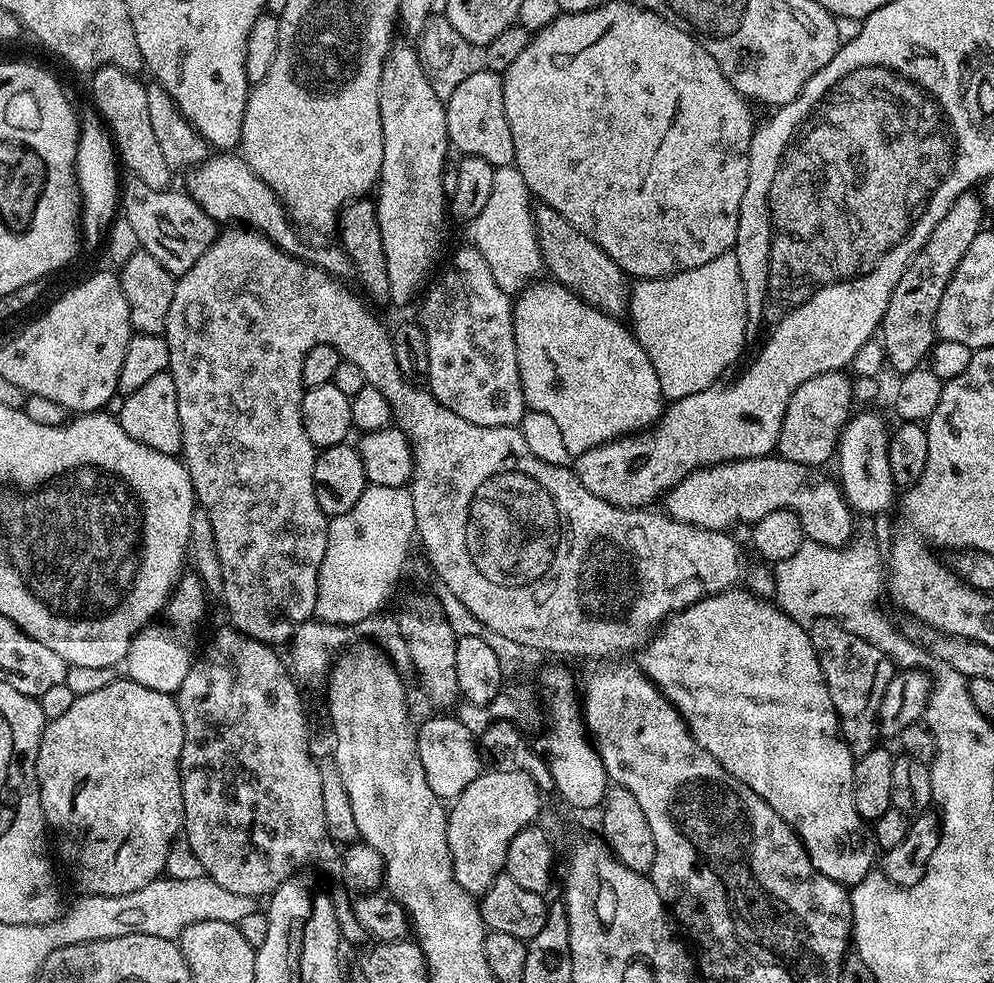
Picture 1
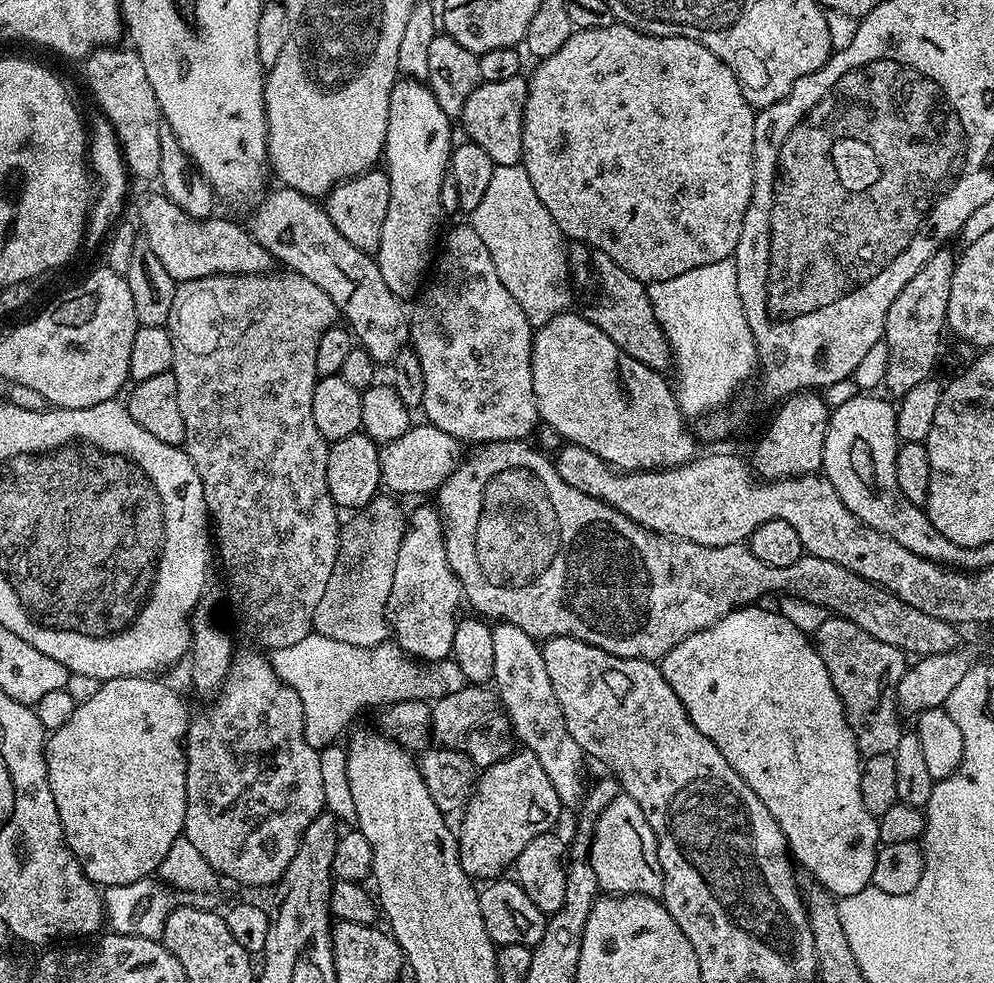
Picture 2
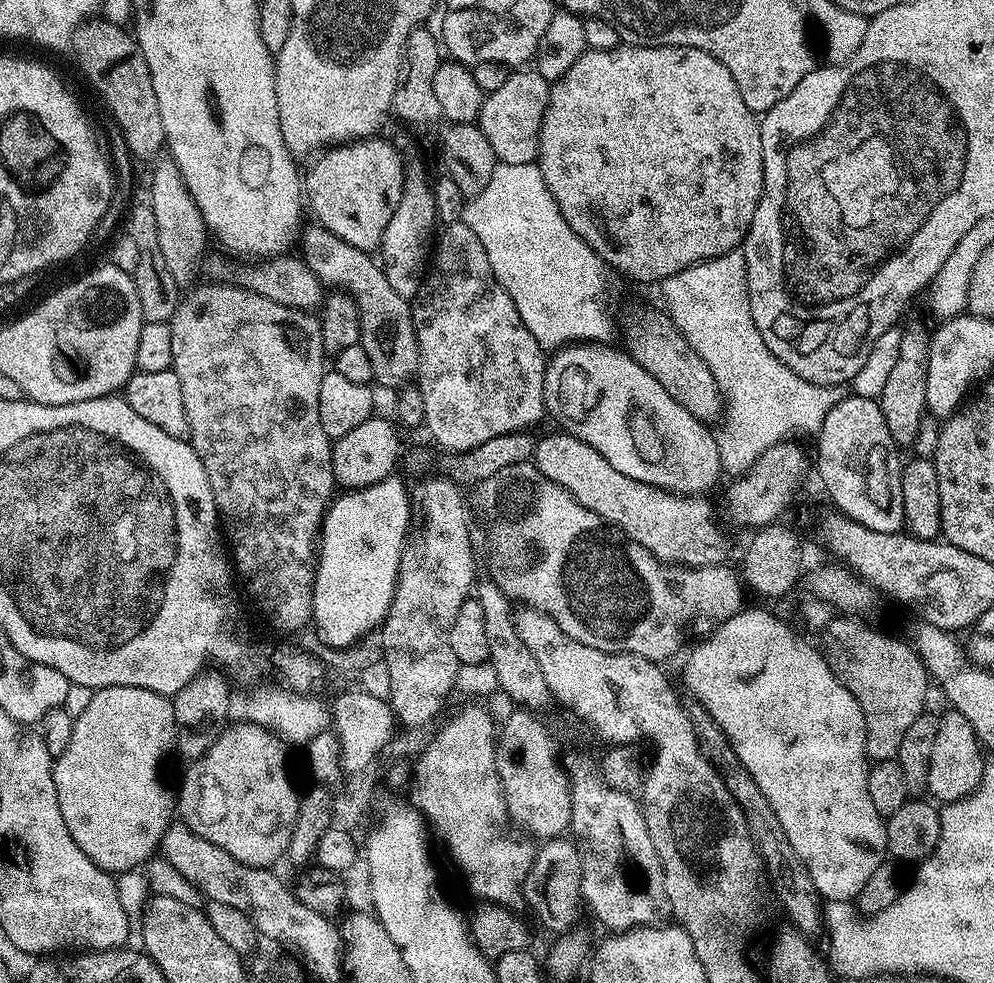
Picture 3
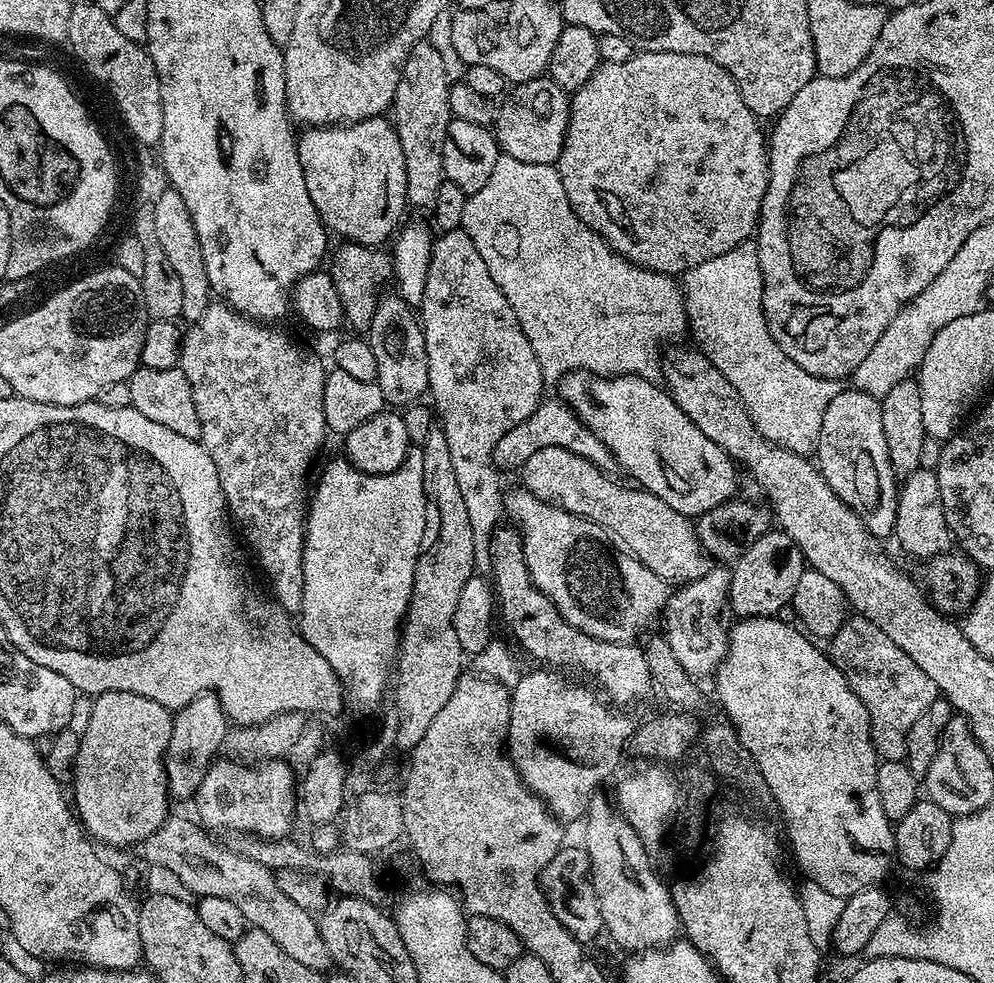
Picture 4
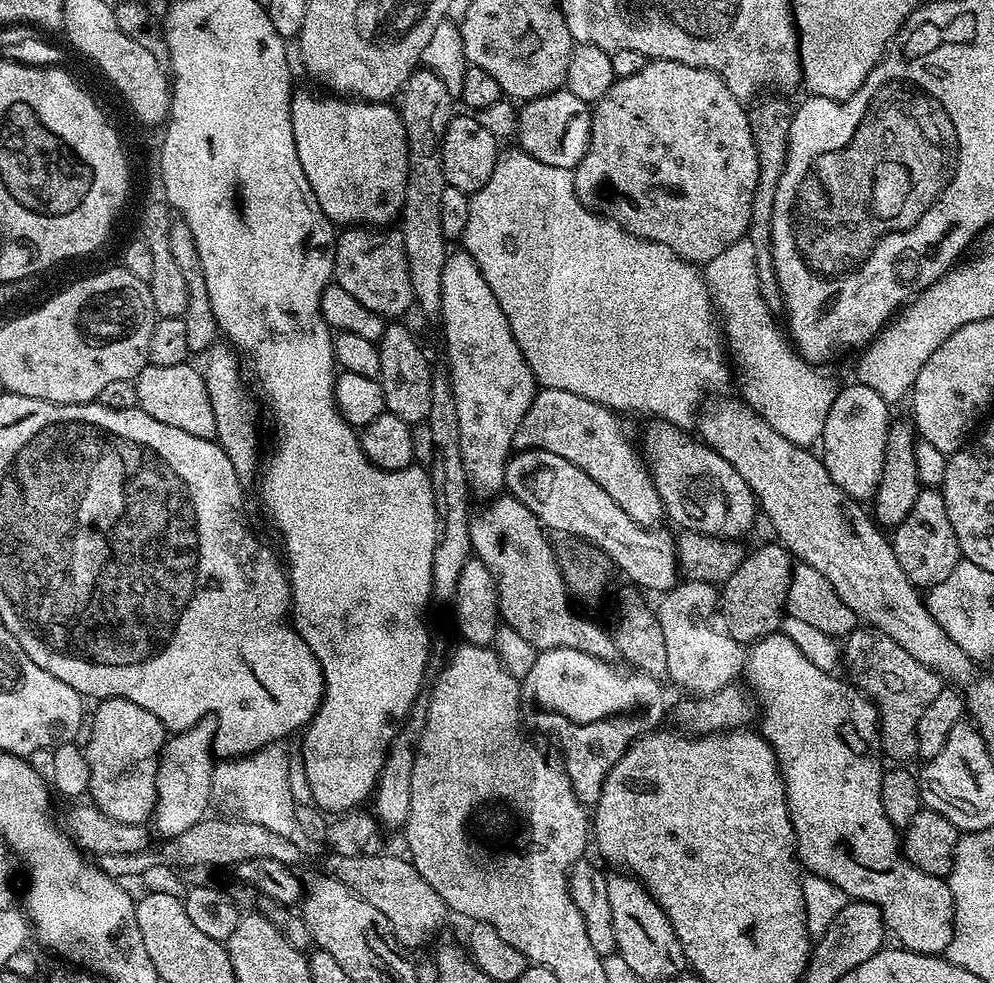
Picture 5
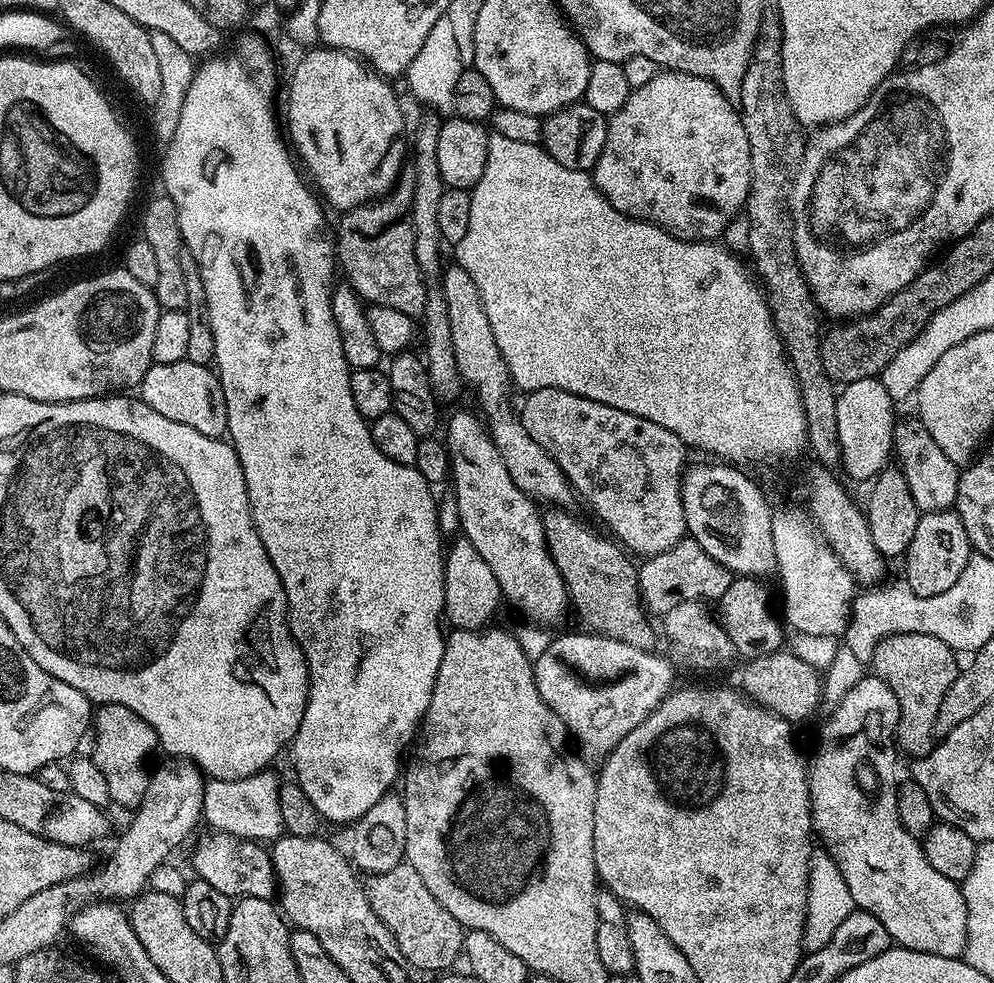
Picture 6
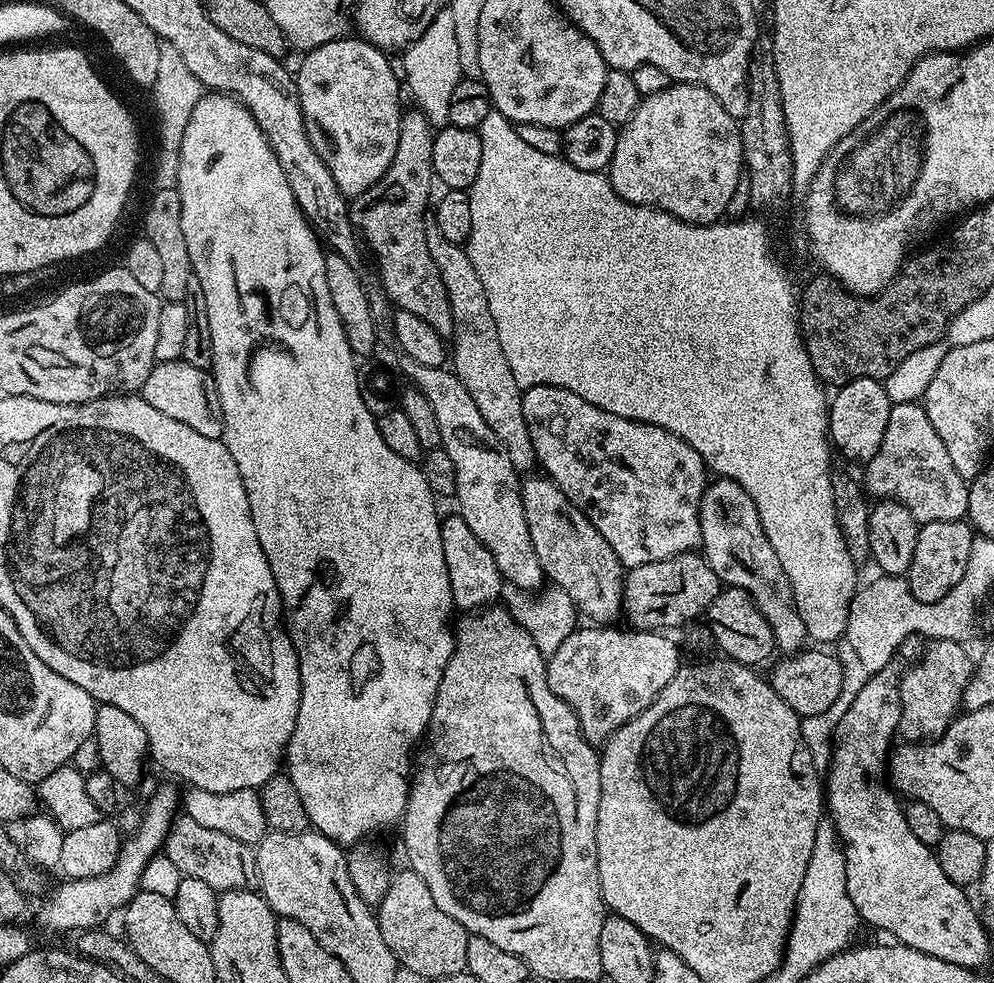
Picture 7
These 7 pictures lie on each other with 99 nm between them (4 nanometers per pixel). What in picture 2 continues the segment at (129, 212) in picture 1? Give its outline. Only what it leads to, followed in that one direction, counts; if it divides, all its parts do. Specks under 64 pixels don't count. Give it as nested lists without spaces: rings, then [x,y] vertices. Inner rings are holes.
[[[155,195],[141,202],[138,224],[143,239],[148,241],[150,250],[154,250],[170,278],[183,282],[207,276],[259,276],[273,271],[272,256],[249,234],[243,223],[217,218],[195,220],[186,210],[174,206],[168,196]]]

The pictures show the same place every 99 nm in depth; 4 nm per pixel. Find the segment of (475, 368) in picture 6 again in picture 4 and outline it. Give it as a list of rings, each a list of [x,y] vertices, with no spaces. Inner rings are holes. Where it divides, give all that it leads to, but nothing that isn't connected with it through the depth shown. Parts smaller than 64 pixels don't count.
[[[558,446],[538,450],[519,469],[523,487],[542,501],[565,508],[574,516],[594,522],[605,533],[613,532],[621,540],[623,551],[636,557],[662,581],[681,586],[702,578],[710,569],[709,557],[701,547],[696,529],[689,517],[678,514],[662,498],[645,492],[639,487],[627,488],[619,484],[609,473],[594,466],[586,458]]]

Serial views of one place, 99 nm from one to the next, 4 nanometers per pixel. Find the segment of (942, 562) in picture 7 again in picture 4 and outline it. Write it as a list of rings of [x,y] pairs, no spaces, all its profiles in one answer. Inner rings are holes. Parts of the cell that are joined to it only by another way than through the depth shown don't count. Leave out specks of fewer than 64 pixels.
[[[931,468],[914,470],[914,474],[903,479],[899,485],[896,498],[896,527],[894,529],[894,540],[900,543],[900,548],[908,556],[916,560],[927,562],[935,556],[941,556],[943,552],[953,547],[954,541],[952,531],[946,526],[946,510],[942,510],[942,490],[938,487],[938,478]]]

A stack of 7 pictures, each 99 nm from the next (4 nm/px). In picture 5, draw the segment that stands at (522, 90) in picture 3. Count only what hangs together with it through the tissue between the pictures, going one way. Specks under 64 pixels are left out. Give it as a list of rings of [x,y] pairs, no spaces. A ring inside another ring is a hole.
[[[557,90],[533,100],[525,100],[519,105],[514,140],[520,151],[530,154],[530,158],[538,158],[538,162],[546,162],[546,166],[572,170],[586,154],[591,129],[590,105],[578,98],[578,94]]]

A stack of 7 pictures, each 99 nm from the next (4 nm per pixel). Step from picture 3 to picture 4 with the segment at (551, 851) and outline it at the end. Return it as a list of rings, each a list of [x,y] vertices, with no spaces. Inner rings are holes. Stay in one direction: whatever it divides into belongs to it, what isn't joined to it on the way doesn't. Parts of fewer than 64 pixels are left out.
[[[580,846],[568,847],[561,847],[560,852],[554,854],[554,858],[550,858],[540,875],[540,888],[548,900],[554,918],[558,918],[558,922],[562,922],[562,926],[566,926],[566,930],[570,930],[570,934],[574,934],[576,940],[588,946],[596,935],[604,932],[604,919],[598,906],[598,894],[594,894],[588,853]]]

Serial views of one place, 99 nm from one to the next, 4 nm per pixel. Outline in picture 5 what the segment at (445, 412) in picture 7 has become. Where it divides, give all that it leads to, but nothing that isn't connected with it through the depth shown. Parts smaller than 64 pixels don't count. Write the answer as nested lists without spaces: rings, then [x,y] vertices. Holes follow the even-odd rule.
[[[501,494],[485,503],[480,513],[473,515],[470,520],[470,538],[472,539],[473,553],[490,570],[498,590],[500,603],[500,618],[507,627],[518,630],[530,646],[537,650],[545,648],[569,648],[582,650],[586,654],[596,656],[599,660],[609,662],[617,659],[616,644],[612,641],[611,631],[592,620],[586,620],[572,610],[567,589],[560,577],[557,559],[553,556],[548,542],[544,538],[546,529],[539,518],[531,512],[521,500],[511,494]]]

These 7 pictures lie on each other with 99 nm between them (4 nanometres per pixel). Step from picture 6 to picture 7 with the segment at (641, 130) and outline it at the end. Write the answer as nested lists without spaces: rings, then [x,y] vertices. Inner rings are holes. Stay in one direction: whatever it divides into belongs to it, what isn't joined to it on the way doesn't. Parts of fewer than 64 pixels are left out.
[[[672,82],[658,94],[643,97],[638,107],[634,110],[632,117],[619,129],[614,148],[614,158],[608,163],[606,175],[608,181],[614,186],[614,190],[626,202],[637,204],[638,206],[646,206],[647,208],[657,208],[663,212],[670,213],[676,220],[685,220],[688,224],[697,225],[715,224],[723,217],[720,215],[725,215],[728,212],[730,198],[734,198],[737,188],[741,187],[742,173],[744,171],[743,140],[740,137],[740,125],[737,117],[731,116],[726,110],[726,106],[722,106],[722,102],[718,102],[718,98],[714,98],[714,94],[710,94],[710,90],[706,90],[701,84]]]

